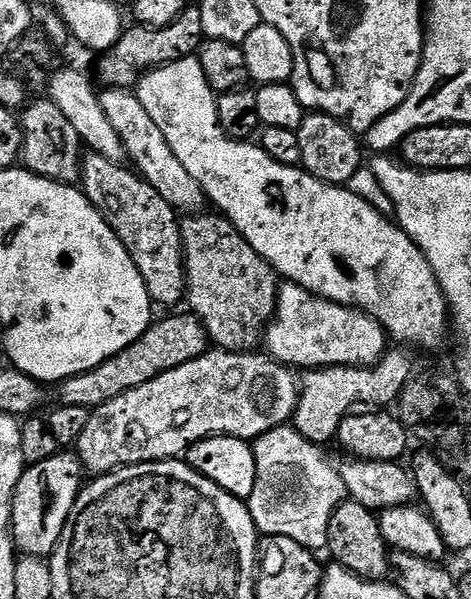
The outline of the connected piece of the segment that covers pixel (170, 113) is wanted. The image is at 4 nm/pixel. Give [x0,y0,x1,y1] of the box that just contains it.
[138,57,450,350]

